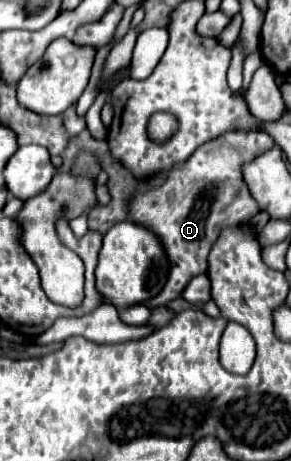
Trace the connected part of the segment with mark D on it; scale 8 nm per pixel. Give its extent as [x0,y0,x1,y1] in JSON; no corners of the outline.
[129,133,275,307]

